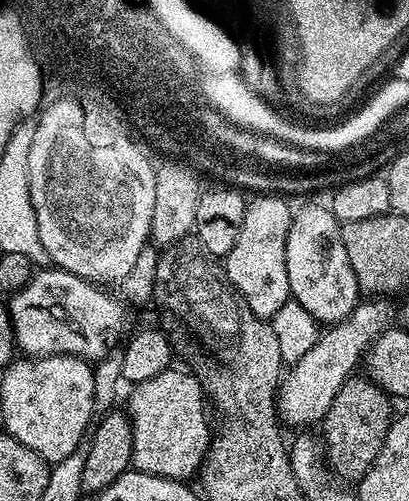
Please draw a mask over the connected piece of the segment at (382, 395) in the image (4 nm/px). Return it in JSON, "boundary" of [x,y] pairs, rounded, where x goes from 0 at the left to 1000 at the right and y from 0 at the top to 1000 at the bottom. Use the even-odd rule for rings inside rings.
{"boundary":[[[895,749],[851,752],[834,780],[824,780],[812,810],[785,842],[795,918],[822,952],[861,960],[858,964],[885,960],[890,944],[902,940],[922,908],[932,908],[932,892],[941,892],[946,862],[961,838],[956,806],[958,794],[944,778]]]}

